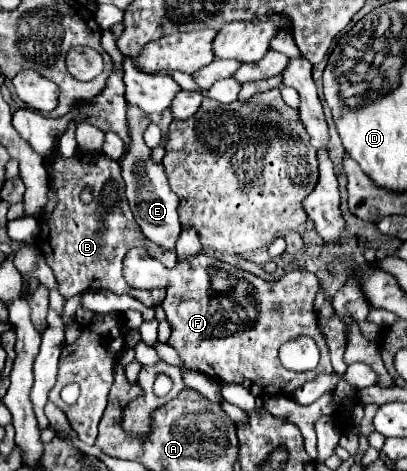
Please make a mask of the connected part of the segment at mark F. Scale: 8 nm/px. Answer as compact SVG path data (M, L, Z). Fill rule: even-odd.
M142 246L132 248L124 258L124 278L132 288L152 290L162 288L162 285L166 288L162 308L172 324L168 344L182 354L188 368L200 370L216 380L220 378L224 382L242 384L254 396L262 396L264 392L272 390L276 394L292 394L292 390L312 380L316 374L332 372L326 340L320 334L318 318L312 310L312 302L318 292L318 278L314 274L294 270L278 282L266 282L222 260L208 258L206 254L200 254L188 262L178 262L178 266L170 272L166 270L168 268L156 258L150 258ZM298 336L312 338L320 348L318 370L292 372L280 364L278 348ZM266 372L278 372L282 382L268 382ZM260 378L266 378L266 382L260 384Z

